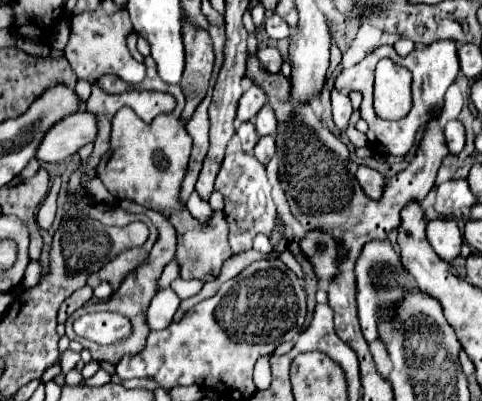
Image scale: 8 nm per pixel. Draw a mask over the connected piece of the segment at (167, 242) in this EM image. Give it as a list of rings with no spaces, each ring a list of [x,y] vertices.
[[[121,200],[121,208],[123,210],[127,210],[127,212],[131,212],[131,214],[145,214],[153,224],[155,224],[155,228],[159,230],[159,238],[157,238],[157,244],[153,246],[153,250],[151,250],[151,254],[149,254],[149,260],[145,262],[145,266],[141,264],[135,272],[131,272],[127,278],[125,278],[125,282],[121,284],[121,288],[107,300],[107,302],[97,302],[97,304],[93,304],[93,306],[83,306],[81,310],[83,312],[119,312],[119,314],[123,314],[123,316],[127,316],[127,318],[131,318],[131,326],[133,326],[133,330],[131,330],[131,338],[127,338],[127,342],[119,342],[119,344],[115,344],[115,350],[111,350],[111,352],[93,352],[93,360],[107,360],[107,362],[111,362],[111,364],[115,364],[117,360],[121,360],[121,356],[125,356],[125,354],[135,354],[135,352],[139,352],[141,348],[143,348],[143,344],[145,344],[145,338],[147,338],[147,334],[149,334],[149,328],[147,328],[147,324],[145,324],[145,312],[147,312],[147,306],[149,306],[149,302],[151,302],[151,298],[157,294],[157,288],[159,288],[159,278],[161,278],[161,272],[163,272],[163,268],[165,268],[165,264],[175,256],[175,246],[177,246],[177,234],[175,234],[175,226],[171,226],[171,222],[167,222],[167,218],[163,218],[163,214],[159,214],[159,212],[155,212],[155,210],[149,210],[149,208],[143,208],[143,206],[139,206],[139,204],[135,204],[135,202],[131,202],[131,200]]]

